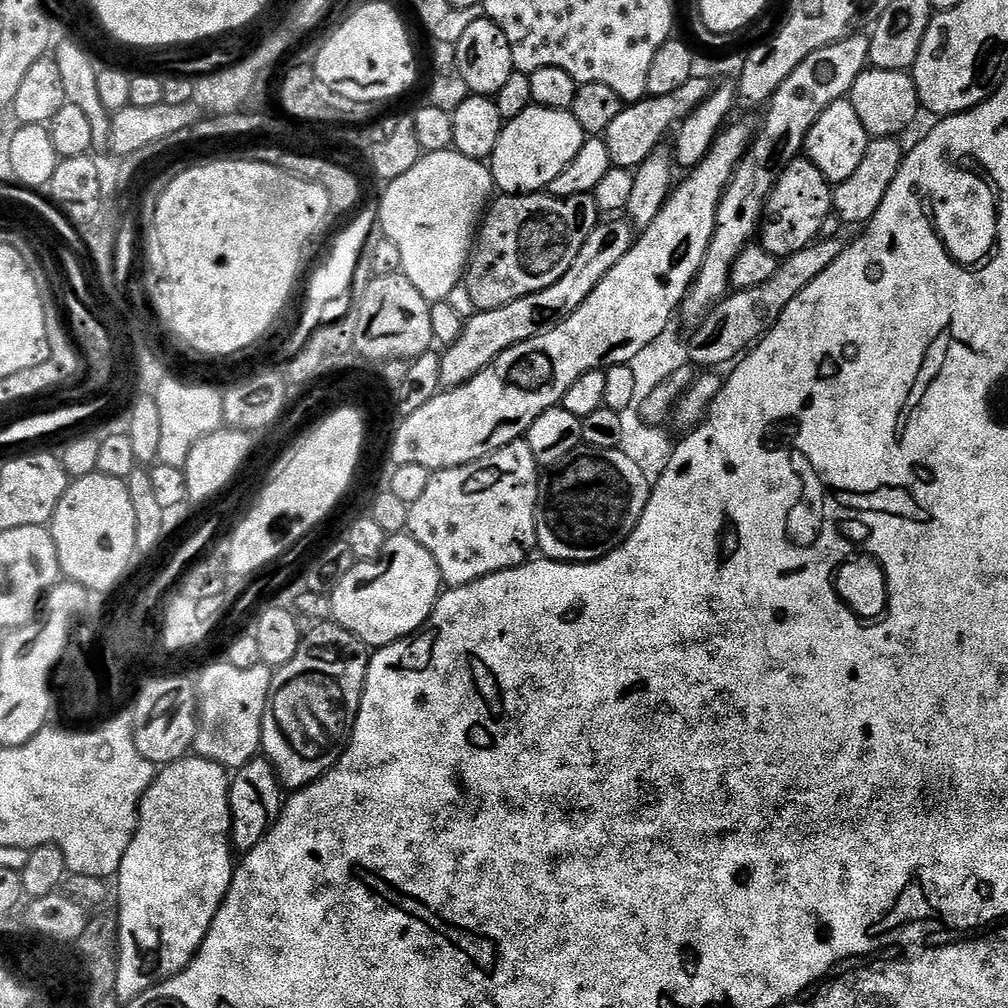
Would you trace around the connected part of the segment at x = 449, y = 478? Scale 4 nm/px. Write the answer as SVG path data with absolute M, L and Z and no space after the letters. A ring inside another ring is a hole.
M524 438L457 468L433 471L426 491L419 496L418 502L408 506L407 535L430 550L430 558L438 562L440 579L448 588L466 586L495 572L517 568L536 548L536 507L541 479L542 469Z

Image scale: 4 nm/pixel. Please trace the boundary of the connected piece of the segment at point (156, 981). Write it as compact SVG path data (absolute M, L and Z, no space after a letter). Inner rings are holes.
M189 754L184 757L183 760L175 760L173 764L165 764L163 767L157 771L156 777L152 780L152 785L146 790L146 794L140 800L140 810L138 813L138 819L136 821L136 833L132 835L132 841L130 842L130 846L126 850L126 854L122 858L122 862L120 863L120 871L116 873L114 877L114 892L118 897L118 904L120 900L120 908L118 907L118 911L116 912L118 928L117 928L117 942L116 947L118 949L116 954L116 962L117 962L117 986L115 991L115 999L121 1000L121 1005L128 1005L130 1002L134 1002L135 1000L141 999L144 996L143 992L148 992L153 988L153 990L159 989L160 984L162 982L168 981L170 978L179 977L180 972L182 970L186 970L186 966L191 962L193 958L196 956L196 951L202 946L202 942L206 938L206 934L210 930L210 926L214 922L214 918L218 914L218 910L222 906L222 902L226 898L226 894L230 890L230 882L232 881L232 873L234 871L234 859L232 860L232 854L234 855L234 847L232 844L232 816L231 816L231 804L230 798L228 797L229 792L229 781L230 781L230 772L229 769L223 768L220 764L215 764L214 762L210 762L209 760L204 760L201 756L195 754Z

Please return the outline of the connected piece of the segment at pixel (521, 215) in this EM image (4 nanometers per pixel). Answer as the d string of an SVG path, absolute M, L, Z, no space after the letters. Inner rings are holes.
M500 194L491 201L485 211L484 219L478 228L474 247L468 261L463 287L468 287L468 300L473 309L485 312L506 306L523 296L534 294L538 290L546 290L554 286L570 270L574 258L578 258L578 250L590 238L598 223L598 209L595 195L550 196L547 194Z

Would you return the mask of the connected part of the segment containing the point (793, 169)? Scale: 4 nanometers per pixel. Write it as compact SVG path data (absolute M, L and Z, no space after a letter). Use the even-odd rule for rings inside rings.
M797 158L784 168L784 173L776 180L776 185L768 200L764 204L764 214L758 225L758 242L770 254L778 258L793 256L798 250L802 250L808 244L817 243L821 235L823 223L826 216L832 210L832 190L833 185L829 184L828 179L806 158Z

